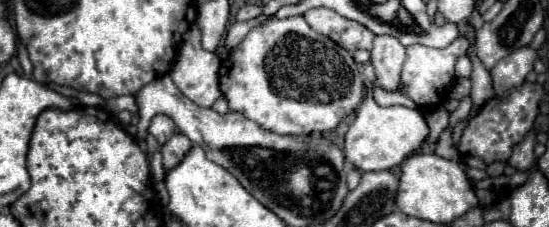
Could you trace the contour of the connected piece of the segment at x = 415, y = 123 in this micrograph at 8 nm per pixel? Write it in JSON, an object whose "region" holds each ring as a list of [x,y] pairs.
{"region":[[[371,94],[365,96],[363,104],[357,110],[357,118],[347,130],[345,138],[345,160],[353,164],[359,172],[379,172],[399,166],[409,154],[413,154],[423,140],[427,138],[429,128],[419,110],[411,110],[405,106],[379,106]]]}

